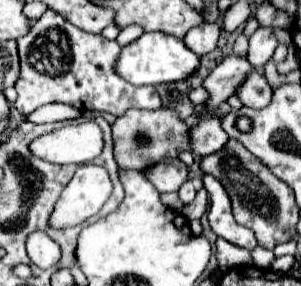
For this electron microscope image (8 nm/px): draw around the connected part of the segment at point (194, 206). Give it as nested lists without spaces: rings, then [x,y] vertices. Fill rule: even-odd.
[[[198,190],[196,192],[196,198],[184,206],[182,214],[188,218],[188,220],[194,220],[194,218],[200,218],[204,212],[206,212],[206,206],[208,206],[208,196],[206,196],[206,190]]]

